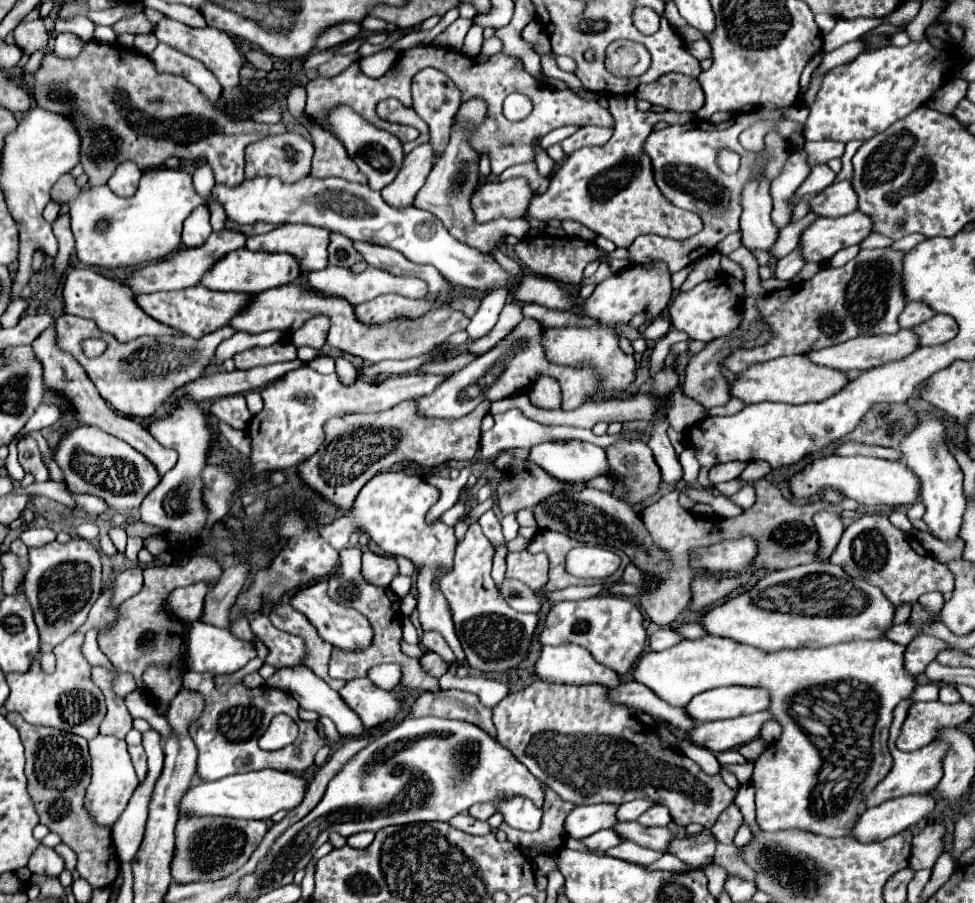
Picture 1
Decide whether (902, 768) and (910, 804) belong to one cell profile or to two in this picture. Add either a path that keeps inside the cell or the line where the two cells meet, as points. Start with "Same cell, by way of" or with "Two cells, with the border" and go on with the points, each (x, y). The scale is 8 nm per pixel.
Two cells, with the border (868, 808), (876, 807), (885, 801), (904, 797), (905, 795), (922, 792), (935, 793)

